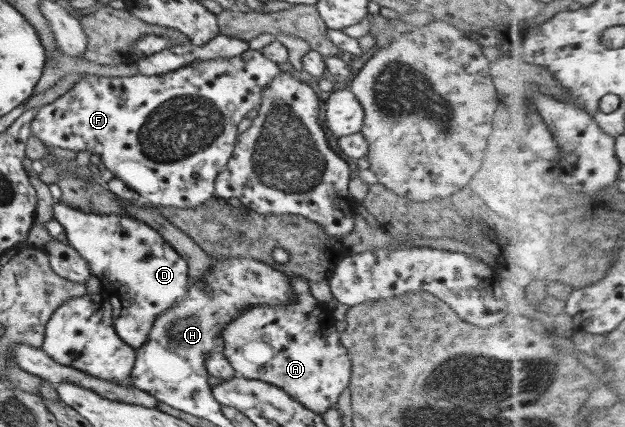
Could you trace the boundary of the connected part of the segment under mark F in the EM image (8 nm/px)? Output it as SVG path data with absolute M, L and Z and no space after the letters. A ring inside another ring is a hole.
M248 49L244 54L233 56L232 58L216 58L214 60L202 60L194 64L186 64L182 68L167 72L166 74L156 76L144 76L138 73L134 76L107 77L84 74L65 94L58 97L50 104L46 104L37 110L36 116L33 116L31 131L32 136L42 140L47 146L58 146L58 148L67 148L68 150L80 151L88 150L90 154L99 154L106 168L112 172L114 177L120 179L133 192L139 195L139 200L146 205L172 208L194 208L200 207L204 202L214 196L214 182L220 172L225 170L226 163L232 156L235 143L239 138L238 124L244 120L246 114L254 108L258 109L262 100L262 93L267 89L268 83L271 83L282 72L278 63L272 62L260 51Z

